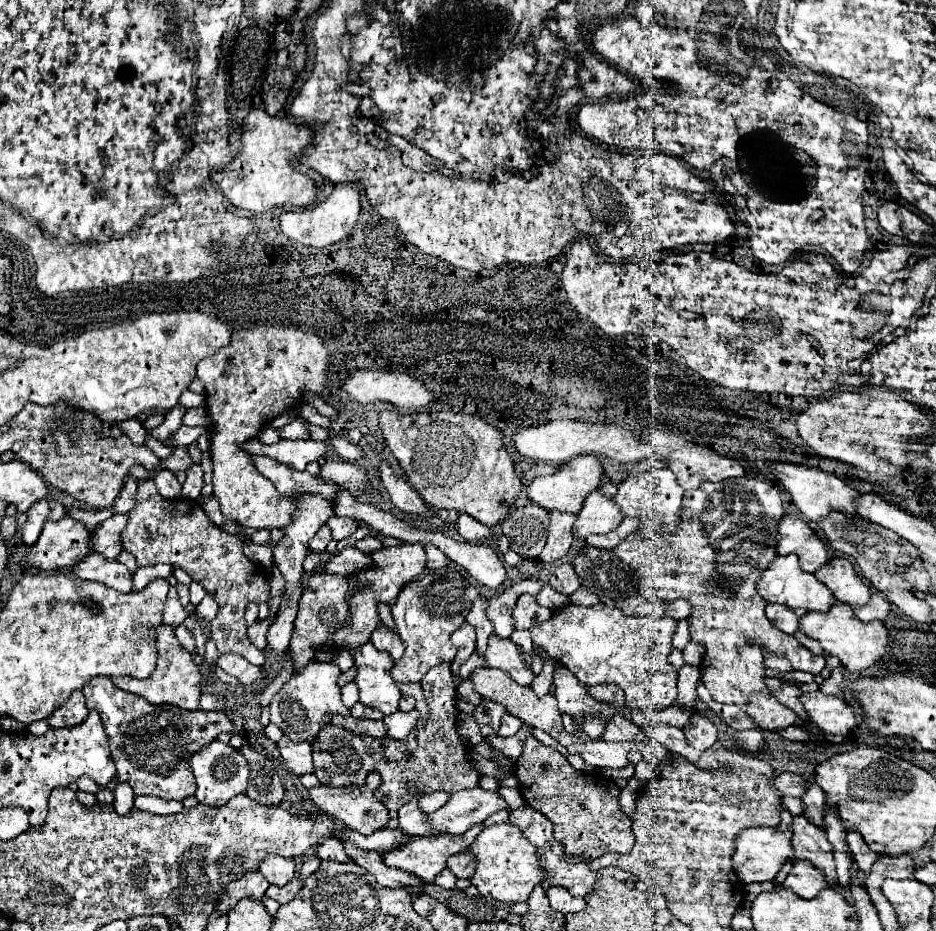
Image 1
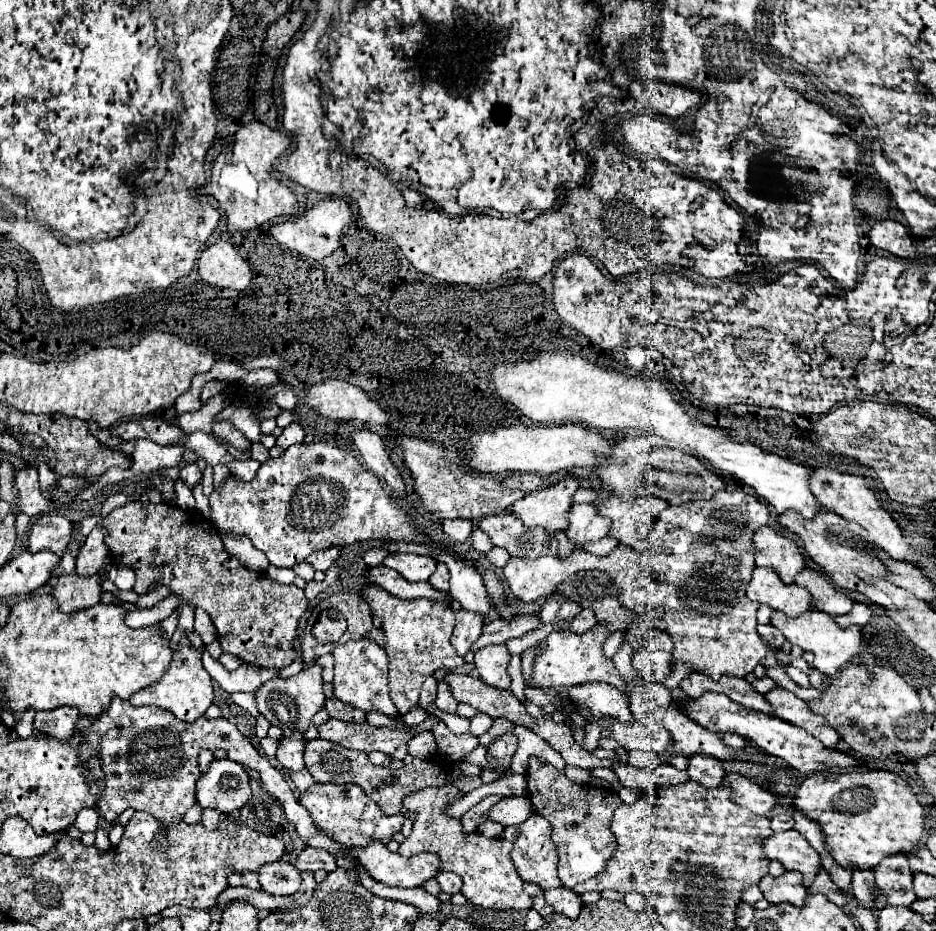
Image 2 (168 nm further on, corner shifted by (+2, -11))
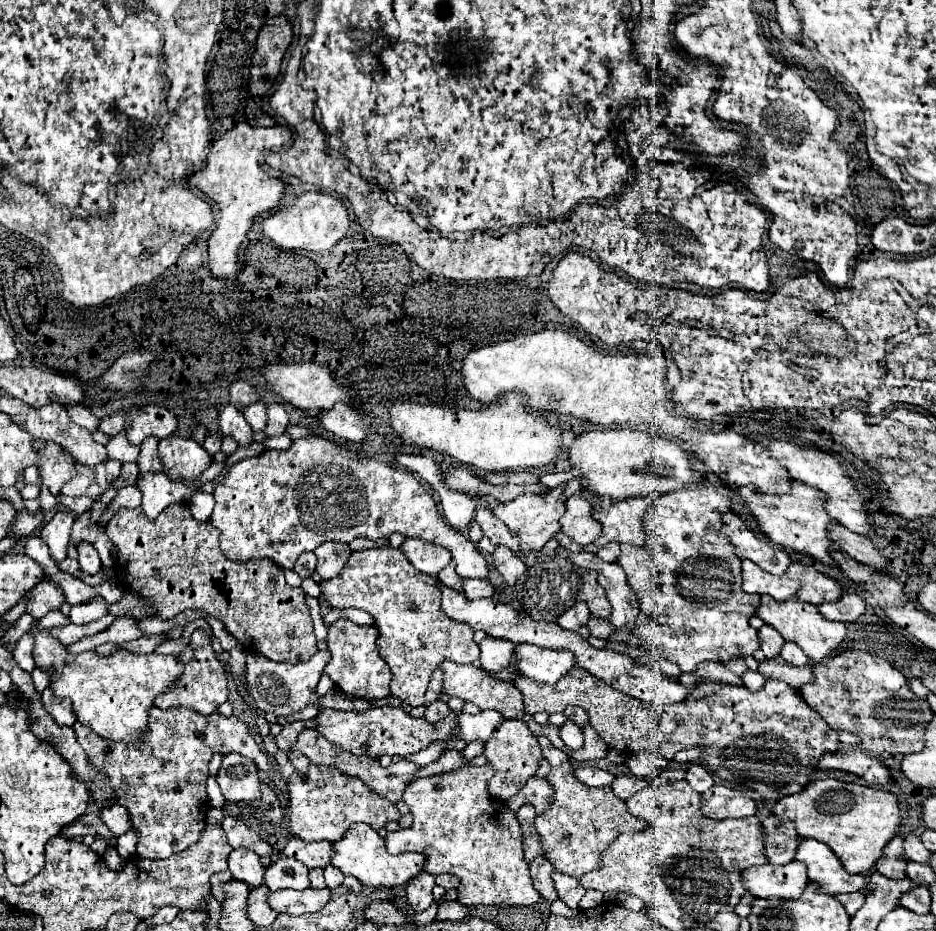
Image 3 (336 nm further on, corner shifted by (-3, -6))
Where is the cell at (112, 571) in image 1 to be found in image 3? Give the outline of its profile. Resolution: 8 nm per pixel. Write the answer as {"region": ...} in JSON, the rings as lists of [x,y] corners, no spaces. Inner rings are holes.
{"region":[[[44,579],[40,581],[32,591],[28,591],[28,605],[26,605],[26,613],[30,613],[34,619],[44,617],[48,611],[52,609],[60,609],[60,603],[64,599],[62,589]]]}

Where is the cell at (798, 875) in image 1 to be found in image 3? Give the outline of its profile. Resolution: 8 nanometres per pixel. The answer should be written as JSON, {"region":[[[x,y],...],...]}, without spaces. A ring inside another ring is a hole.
{"region":[[[790,861],[786,865],[760,865],[742,871],[742,885],[754,897],[800,897],[808,885],[806,865],[800,861]]]}

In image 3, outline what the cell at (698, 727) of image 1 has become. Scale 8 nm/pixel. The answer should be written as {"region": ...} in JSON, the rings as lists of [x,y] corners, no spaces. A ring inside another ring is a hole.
{"region":[[[696,763],[688,767],[688,771],[686,771],[686,781],[688,781],[690,787],[692,787],[694,791],[698,791],[698,793],[704,793],[706,789],[710,789],[710,787],[714,785],[712,773],[708,773],[706,767],[696,765]]]}

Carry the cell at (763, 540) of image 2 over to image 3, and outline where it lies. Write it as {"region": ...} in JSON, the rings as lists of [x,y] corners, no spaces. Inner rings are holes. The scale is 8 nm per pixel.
{"region":[[[732,511],[722,515],[720,535],[726,537],[734,545],[734,553],[740,559],[750,559],[760,569],[766,569],[768,573],[782,575],[792,561],[786,551],[778,549],[768,539],[762,539],[758,533],[750,531],[746,527],[746,523],[738,515],[734,515]]]}

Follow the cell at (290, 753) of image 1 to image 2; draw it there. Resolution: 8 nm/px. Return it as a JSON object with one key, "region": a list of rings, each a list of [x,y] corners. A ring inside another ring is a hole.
{"region":[[[293,736],[293,738],[281,738],[279,748],[277,748],[277,760],[281,762],[283,768],[289,772],[299,772],[305,768],[303,762],[303,750],[305,750],[305,740],[303,736]]]}

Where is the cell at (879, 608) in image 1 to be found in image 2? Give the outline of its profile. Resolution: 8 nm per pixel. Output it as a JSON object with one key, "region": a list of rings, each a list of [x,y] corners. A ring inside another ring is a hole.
{"region":[[[857,602],[849,614],[845,614],[845,616],[837,616],[835,620],[837,620],[837,624],[839,624],[839,626],[849,626],[849,624],[865,626],[865,624],[871,620],[871,616],[873,616],[871,608],[869,608],[867,604]]]}

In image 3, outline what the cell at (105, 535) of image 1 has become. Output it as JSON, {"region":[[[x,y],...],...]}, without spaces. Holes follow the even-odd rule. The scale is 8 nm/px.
{"region":[[[80,543],[78,545],[78,563],[80,563],[80,569],[90,573],[90,575],[96,575],[102,567],[98,551],[90,543]]]}

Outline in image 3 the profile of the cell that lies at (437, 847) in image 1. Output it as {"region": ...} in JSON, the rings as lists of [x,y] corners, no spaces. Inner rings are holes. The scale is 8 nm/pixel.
{"region":[[[352,825],[340,841],[332,843],[332,849],[334,849],[332,865],[338,867],[344,875],[354,875],[358,881],[362,881],[362,885],[368,887],[392,887],[392,889],[404,887],[424,867],[422,853],[390,855],[386,851],[384,839],[368,825]]]}

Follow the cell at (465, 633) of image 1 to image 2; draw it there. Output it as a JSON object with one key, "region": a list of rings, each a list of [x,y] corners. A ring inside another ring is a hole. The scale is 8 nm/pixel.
{"region":[[[457,606],[457,622],[451,636],[451,644],[459,656],[465,656],[471,648],[471,644],[481,636],[483,618],[481,614],[469,614],[469,610],[463,610]]]}

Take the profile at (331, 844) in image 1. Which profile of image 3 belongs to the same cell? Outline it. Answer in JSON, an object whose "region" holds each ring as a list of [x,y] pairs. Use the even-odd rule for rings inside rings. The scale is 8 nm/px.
{"region":[[[292,837],[282,853],[286,857],[294,857],[294,859],[302,861],[308,869],[326,867],[326,865],[330,865],[330,859],[332,859],[332,843],[330,841],[306,843],[298,837]]]}

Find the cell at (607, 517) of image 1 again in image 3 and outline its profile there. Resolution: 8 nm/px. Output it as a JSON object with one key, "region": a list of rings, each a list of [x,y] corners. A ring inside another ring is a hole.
{"region":[[[572,495],[566,499],[566,513],[560,519],[560,531],[580,545],[590,545],[602,527],[592,519],[592,505],[584,497]]]}

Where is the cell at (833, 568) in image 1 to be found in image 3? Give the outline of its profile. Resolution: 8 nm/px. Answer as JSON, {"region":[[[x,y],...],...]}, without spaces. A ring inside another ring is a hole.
{"region":[[[792,563],[786,569],[788,577],[794,577],[800,581],[800,591],[796,593],[798,599],[820,605],[820,603],[832,603],[842,595],[842,587],[836,579],[830,579],[822,573],[818,573],[812,565],[802,565],[802,563]]]}

